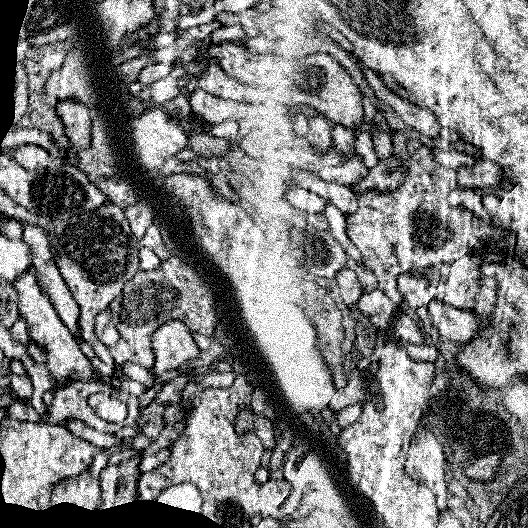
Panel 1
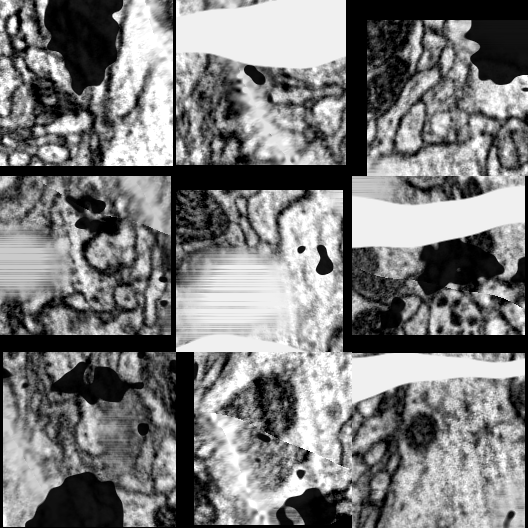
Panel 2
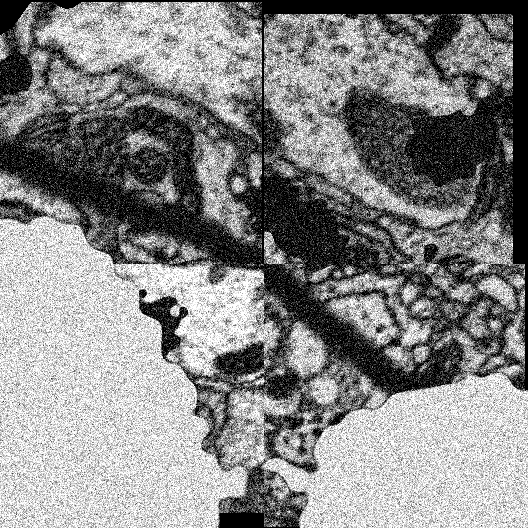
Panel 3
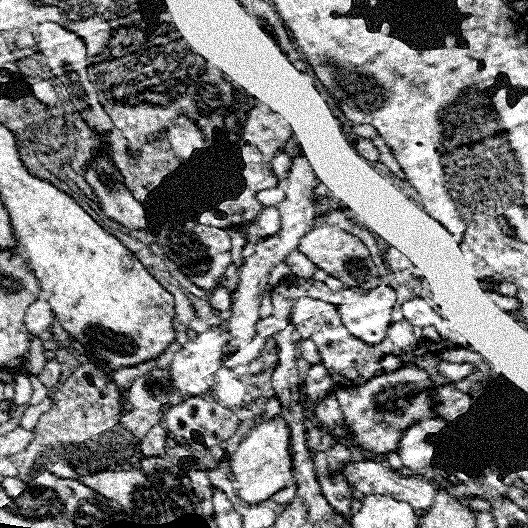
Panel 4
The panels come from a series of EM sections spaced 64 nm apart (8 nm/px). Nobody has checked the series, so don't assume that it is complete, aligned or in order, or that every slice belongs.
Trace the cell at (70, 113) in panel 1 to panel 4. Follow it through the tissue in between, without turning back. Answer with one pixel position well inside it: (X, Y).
(229, 523)

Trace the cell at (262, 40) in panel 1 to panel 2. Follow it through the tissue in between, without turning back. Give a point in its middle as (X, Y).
(125, 300)

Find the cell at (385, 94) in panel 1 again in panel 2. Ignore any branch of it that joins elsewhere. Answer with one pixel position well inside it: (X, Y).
(379, 487)

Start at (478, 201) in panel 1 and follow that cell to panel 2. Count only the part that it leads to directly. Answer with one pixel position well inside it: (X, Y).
(370, 406)

